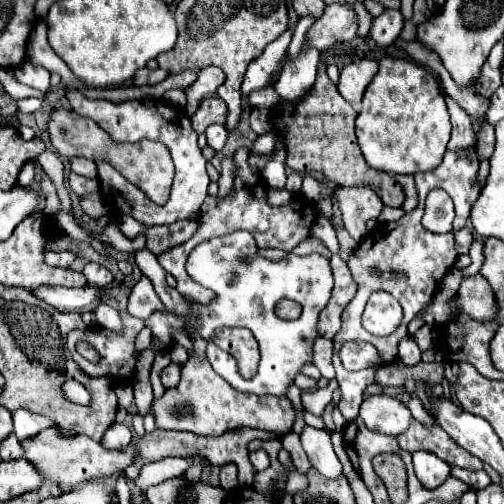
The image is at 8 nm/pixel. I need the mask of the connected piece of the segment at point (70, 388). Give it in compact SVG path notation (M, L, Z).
M75 379L71 381L65 381L61 385L61 391L65 393L65 397L71 401L71 403L77 403L77 405L89 405L91 403L91 395L89 391Z

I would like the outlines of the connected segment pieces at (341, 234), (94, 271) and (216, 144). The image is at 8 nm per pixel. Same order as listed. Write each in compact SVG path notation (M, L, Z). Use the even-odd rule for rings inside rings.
M335 228L340 249L348 254L352 254L358 247L358 243L348 234L346 229Z
M87 263L83 269L87 281L95 287L107 287L109 285L109 269L99 263Z
M217 123L209 125L205 133L207 133L207 145L209 147L213 147L215 151L221 151L225 147L229 133L227 133L227 129L223 125L217 125Z

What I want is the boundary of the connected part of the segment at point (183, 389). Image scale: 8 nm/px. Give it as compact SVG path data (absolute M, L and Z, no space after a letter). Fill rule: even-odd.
M189 329L189 339L193 343L193 353L183 365L181 381L177 387L165 389L159 399L153 399L151 411L155 415L155 425L159 429L191 431L195 435L221 435L229 429L249 427L269 433L289 433L295 409L287 397L257 397L249 393L237 393L223 377L219 377L205 355L205 341L195 329Z

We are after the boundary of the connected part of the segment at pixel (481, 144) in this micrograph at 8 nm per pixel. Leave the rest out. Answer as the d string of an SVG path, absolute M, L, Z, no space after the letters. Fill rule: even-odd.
M483 121L481 123L481 131L477 135L477 153L479 153L479 159L489 159L491 153L493 153L493 145L495 145L493 125Z

